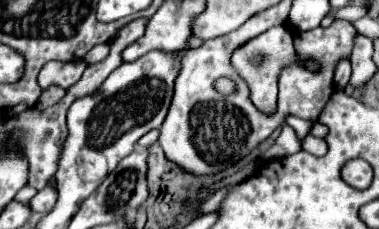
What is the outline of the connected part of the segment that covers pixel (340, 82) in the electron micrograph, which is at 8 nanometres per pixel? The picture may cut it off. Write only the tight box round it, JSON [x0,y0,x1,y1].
[334,60,350,88]

